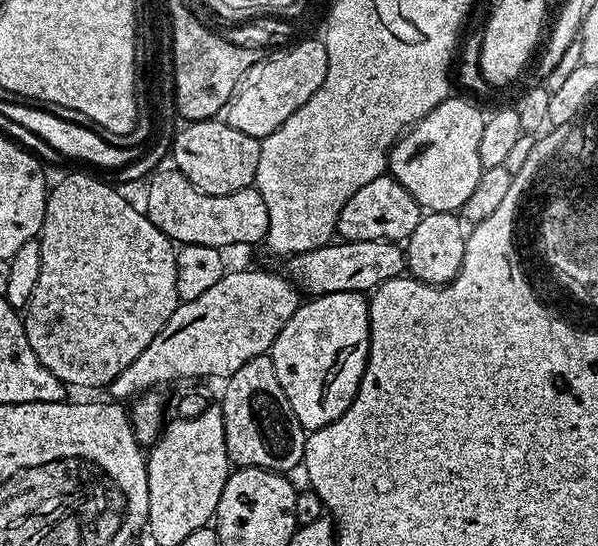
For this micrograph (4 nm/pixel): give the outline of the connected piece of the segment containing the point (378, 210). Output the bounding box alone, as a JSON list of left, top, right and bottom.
[337,175,424,243]

